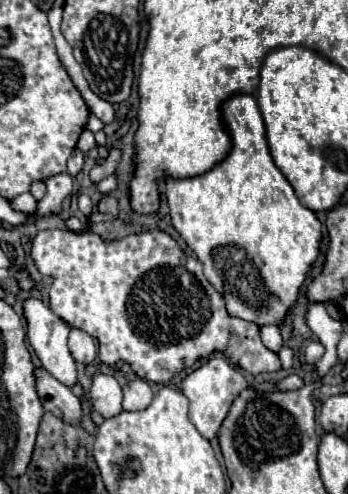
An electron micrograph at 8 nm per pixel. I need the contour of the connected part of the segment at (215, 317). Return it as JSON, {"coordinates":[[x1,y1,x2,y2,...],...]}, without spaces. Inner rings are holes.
{"coordinates":[[40,231,34,239,32,239,32,259,38,267,38,271,42,275,50,275,54,277,54,283,50,287,50,309,62,317,70,327,82,329,88,335,92,335,94,339,98,339,98,357,102,363,106,365,114,365,118,361,126,361,132,371,140,377,146,379,150,383,168,383,172,377,176,377,180,371,184,371,184,367,190,367,192,363,196,363,198,359,210,357,214,353,224,353,232,363,236,363,238,367,242,367,244,371,252,373,252,375,260,375,260,373,272,373,272,371,280,371,280,359,276,353,268,351,262,341,260,341,260,329,254,323,248,323,244,319,236,319,230,317,224,305,224,297,208,283,208,279,202,273,202,263,196,257,188,257,180,245,164,231,146,231,146,233,138,233,138,235,128,235,120,241,102,241,98,235,92,233,74,233,74,231]]}

